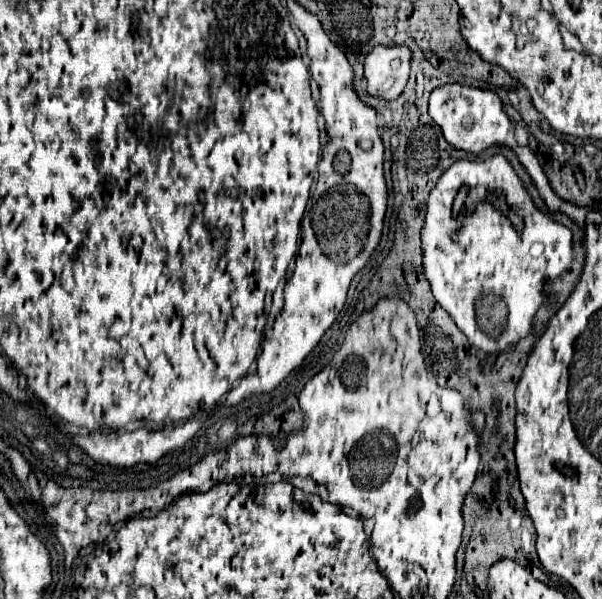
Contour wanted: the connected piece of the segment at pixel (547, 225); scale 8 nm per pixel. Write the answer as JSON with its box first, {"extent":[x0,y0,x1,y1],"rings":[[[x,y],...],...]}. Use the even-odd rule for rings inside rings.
{"extent":[421,155,573,353],"rings":[[[495,155],[481,163],[459,159],[439,177],[439,181],[435,183],[435,187],[431,189],[429,199],[427,199],[425,223],[421,229],[421,249],[423,249],[423,273],[431,285],[435,299],[439,299],[441,307],[453,317],[453,321],[467,335],[471,345],[475,345],[487,353],[503,351],[503,349],[511,347],[511,343],[517,343],[519,339],[529,335],[533,315],[537,313],[539,305],[543,303],[543,283],[553,279],[555,275],[559,277],[563,271],[567,271],[571,267],[571,261],[573,261],[571,231],[567,227],[551,221],[543,213],[539,213],[539,209],[533,205],[531,197],[527,195],[523,183],[515,175],[515,171],[507,163],[507,159],[503,159],[501,155]],[[497,195],[501,195],[507,201],[507,205],[511,205],[511,207],[515,207],[515,211],[519,211],[519,217],[525,223],[523,237],[517,235],[517,231],[511,225],[511,221],[507,219],[507,215],[503,211],[499,211],[495,205],[491,205],[491,203],[495,203]],[[523,253],[527,253],[527,257],[525,257],[527,267],[529,267],[527,271],[523,271],[523,267],[521,267],[523,263],[519,263],[519,257],[517,257],[517,255],[521,255],[521,261],[523,261]],[[483,291],[499,293],[505,299],[505,303],[509,305],[507,327],[501,331],[499,337],[489,337],[477,325],[473,303],[479,297],[479,293],[483,293]]]}

